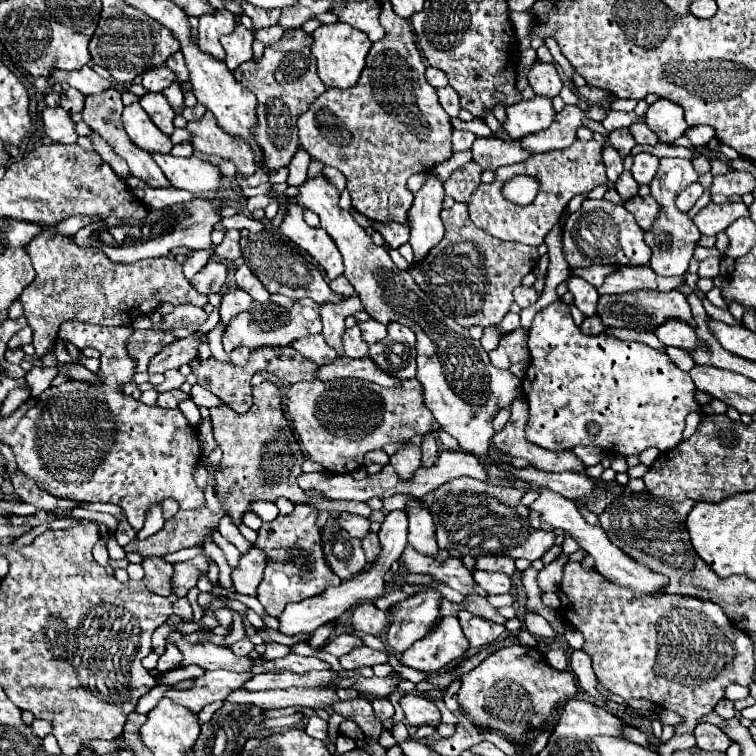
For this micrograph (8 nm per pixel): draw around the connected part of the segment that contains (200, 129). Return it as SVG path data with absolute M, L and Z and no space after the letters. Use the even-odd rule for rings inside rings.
M206 112L196 122L188 122L186 128L194 134L192 146L198 148L200 152L216 154L226 160L232 160L238 168L238 174L242 174L242 178L248 178L256 172L256 164L254 164L250 146L246 146L246 142L242 142L242 140L236 142L236 138L222 132L210 112Z

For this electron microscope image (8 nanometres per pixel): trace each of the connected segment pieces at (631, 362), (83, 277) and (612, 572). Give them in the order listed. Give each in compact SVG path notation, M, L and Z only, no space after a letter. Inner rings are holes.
M562 300L534 316L528 346L532 362L522 378L522 394L530 406L526 438L546 450L598 446L628 456L654 446L664 452L682 442L686 416L702 410L692 378L670 356L606 334L584 336ZM590 424L600 426L596 436L588 432Z
M46 228L38 238L34 238L28 244L28 254L32 258L36 276L23 290L20 302L24 306L24 316L28 318L28 326L34 332L32 346L36 348L36 356L42 356L52 346L60 324L66 320L104 324L104 326L126 326L132 324L140 314L152 312L162 302L170 302L174 306L192 304L200 308L208 302L206 296L198 294L192 288L192 284L186 282L183 266L174 258L148 258L132 264L114 264L96 248L80 248L74 242L70 242L70 238L56 236L54 228Z
M536 490L536 492L538 492L538 500L532 504L532 510L536 510L540 514L540 522L552 526L554 530L558 528L558 530L568 532L580 544L580 548L586 550L596 560L596 570L606 580L620 584L620 586L626 586L626 588L640 592L640 594L664 594L662 586L666 586L666 578L662 578L656 572L650 572L646 566L642 566L642 564L634 562L630 556L626 556L618 546L614 546L608 540L602 526L592 526L582 518L582 514L578 512L578 508L572 500L566 500L560 494L554 494L552 490Z

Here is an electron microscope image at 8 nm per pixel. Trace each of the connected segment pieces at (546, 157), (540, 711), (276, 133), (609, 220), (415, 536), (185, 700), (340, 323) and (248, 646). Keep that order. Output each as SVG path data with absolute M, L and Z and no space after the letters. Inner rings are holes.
M576 138L574 144L568 148L550 150L546 154L530 156L524 162L498 168L494 172L496 174L494 182L480 184L476 188L476 192L468 204L470 220L474 220L474 224L478 228L482 228L484 232L488 232L490 236L500 238L500 240L514 240L514 242L522 242L528 246L544 244L546 234L556 226L560 214L564 212L564 208L568 206L568 202L574 196L580 196L580 194L588 196L596 186L608 184L608 176L606 176L604 164L600 160L600 152L602 152L602 144L598 144L594 140ZM514 168L524 168L524 174L536 176L542 182L536 200L528 206L514 206L500 194L502 184L514 176Z
M520 644L490 654L474 670L462 674L460 682L458 704L462 710L478 728L500 732L508 740L524 736L530 730L542 730L552 712L570 698L576 698L580 690L568 670L554 670L538 648Z
M302 28L286 30L284 36L274 46L266 46L264 56L258 62L244 62L234 70L234 78L242 86L252 90L258 98L258 104L262 104L258 106L260 126L256 126L254 136L266 156L264 164L272 172L290 164L300 144L296 120L302 112L308 110L314 98L326 90L326 86L316 74L316 58L312 56L310 46L312 46L312 34L306 34ZM276 72L278 72L278 78L276 78Z
M586 198L580 210L568 216L562 234L562 250L570 268L588 268L594 264L642 266L650 262L650 248L644 242L644 230L622 204L608 200Z
M422 500L408 502L406 512L408 512L408 520L410 520L408 544L426 556L434 556L438 552L438 546L436 546L432 514L422 506Z
M206 672L200 678L188 678L172 686L154 686L150 694L144 694L142 700L138 700L136 712L148 714L162 698L170 698L176 704L186 706L192 712L200 712L206 704L226 700L226 696L240 688L250 678L248 672L244 674L232 674L232 672Z
M352 296L350 300L338 302L338 304L322 304L320 316L322 316L322 336L330 348L336 350L338 356L342 356L342 334L344 334L344 318L356 312L362 312L364 306L358 296Z
M244 636L244 638L242 638L242 640L238 640L236 644L232 644L230 648L232 648L232 652L234 652L236 656L248 656L248 652L250 652L250 650L254 650L254 644L250 642L250 638L248 638L248 636Z

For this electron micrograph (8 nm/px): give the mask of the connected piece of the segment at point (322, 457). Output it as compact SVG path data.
M342 378L330 382L298 382L288 390L288 420L294 426L294 432L300 436L302 448L308 452L312 462L322 464L332 474L350 474L364 466L364 454L370 450L384 448L390 442L410 440L414 434L430 434L440 430L438 422L430 414L430 410L422 402L422 386L420 382L406 380L396 388L380 388L374 382Z

